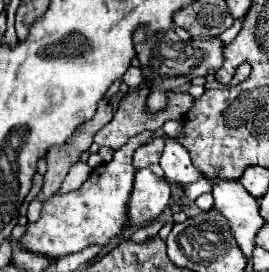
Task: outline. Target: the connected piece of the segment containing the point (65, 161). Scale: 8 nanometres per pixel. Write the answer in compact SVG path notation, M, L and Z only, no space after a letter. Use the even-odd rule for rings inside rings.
M102 98L98 102L98 110L96 110L94 118L90 118L88 122L84 122L64 144L52 146L46 152L48 170L44 174L44 186L42 186L42 192L40 192L38 200L48 200L50 196L56 194L56 190L60 188L62 180L66 178L70 166L76 164L78 158L80 158L80 154L90 148L94 134L102 126L106 126L112 120L112 116L114 116L114 110L112 110L108 98Z

